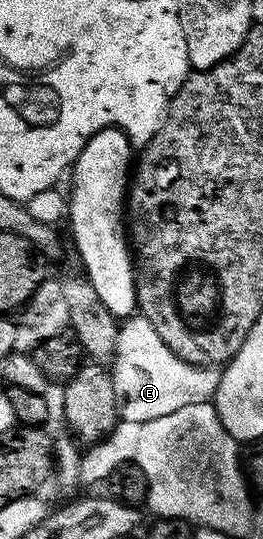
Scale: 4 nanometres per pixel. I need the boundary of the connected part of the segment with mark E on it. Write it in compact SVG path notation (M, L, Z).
M141 314L131 315L121 323L117 336L117 348L114 351L110 371L113 376L113 386L116 388L119 419L132 423L132 426L142 425L148 420L156 420L159 416L168 416L169 413L187 407L188 404L211 401L221 378L215 367L192 366L180 360L164 344L159 333L152 328L147 318Z

